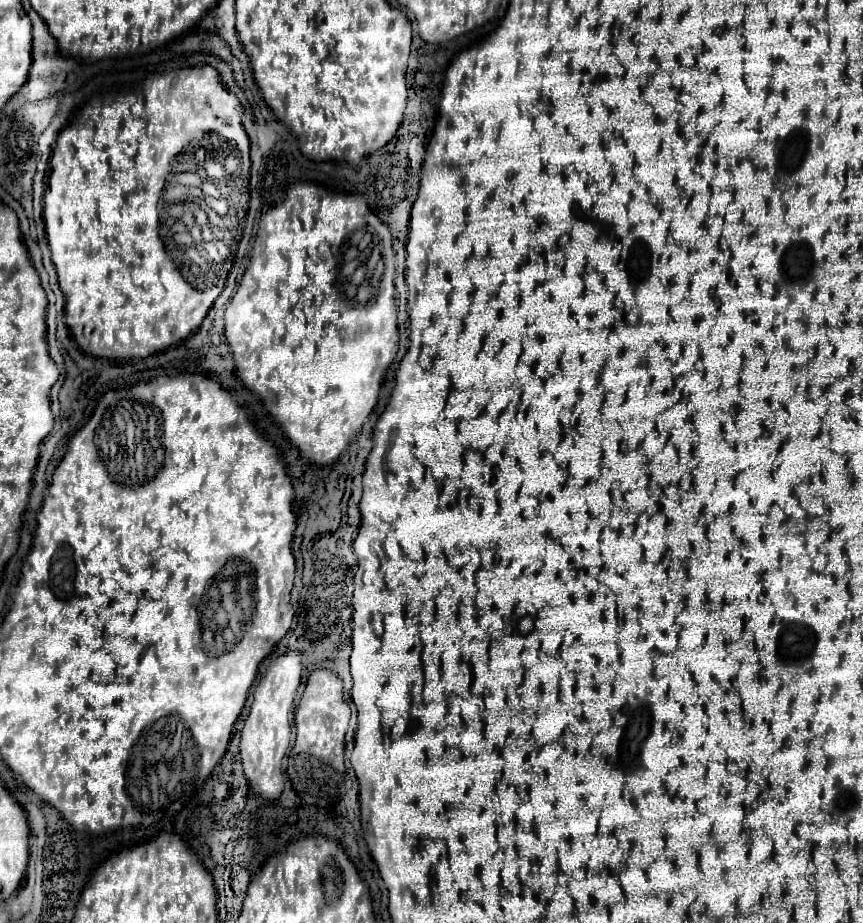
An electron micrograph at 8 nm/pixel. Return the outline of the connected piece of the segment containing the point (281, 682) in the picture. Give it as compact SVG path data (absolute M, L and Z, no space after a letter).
M286 651L276 659L272 659L264 679L254 689L252 709L250 715L246 717L240 739L240 759L254 793L264 801L274 801L282 793L282 759L290 747L290 735L292 735L290 713L294 709L300 681L302 681L302 653Z

